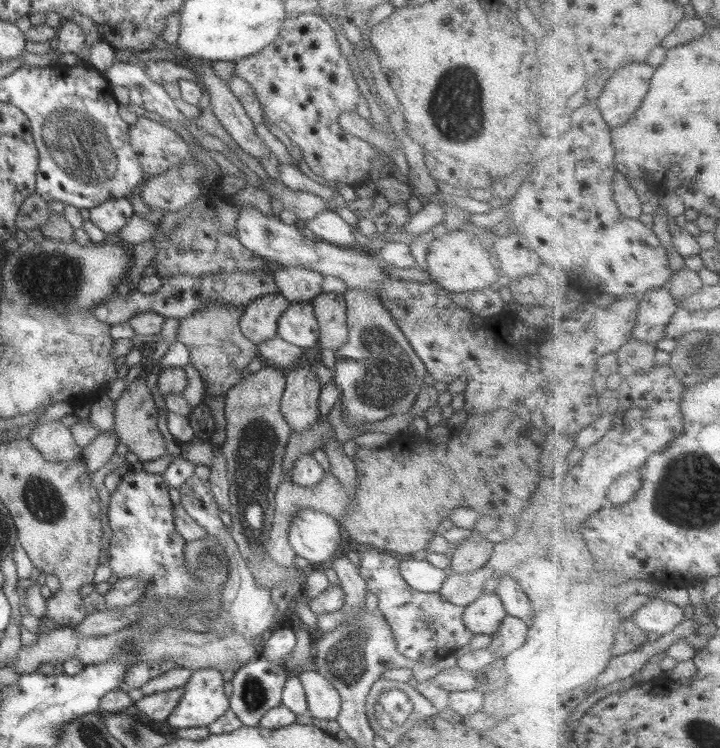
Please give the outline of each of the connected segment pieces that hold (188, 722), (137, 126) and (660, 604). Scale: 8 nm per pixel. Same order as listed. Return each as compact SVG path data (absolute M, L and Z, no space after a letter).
M216 667L193 671L183 686L181 699L166 720L168 724L175 728L202 728L216 722L229 709L229 698L224 693L223 684L222 673Z
M139 117L128 132L132 150L144 169L146 179L194 159L180 132L147 117Z
M652 599L634 614L636 624L649 634L674 633L687 620L682 606L664 599Z

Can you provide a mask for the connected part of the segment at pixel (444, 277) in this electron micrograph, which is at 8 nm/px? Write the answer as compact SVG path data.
M458 228L436 237L428 245L426 255L427 268L431 278L450 293L462 293L482 290L492 282L498 282L501 271L493 261L490 252L485 249L481 240L472 232Z

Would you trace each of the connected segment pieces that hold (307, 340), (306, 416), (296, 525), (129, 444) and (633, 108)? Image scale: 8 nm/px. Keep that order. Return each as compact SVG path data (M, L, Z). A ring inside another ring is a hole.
M309 301L293 302L278 317L277 336L300 348L317 346L319 324Z
M311 365L286 374L285 392L281 396L280 410L292 432L308 430L321 419L319 392L323 387Z
M298 510L287 530L287 540L298 557L309 561L313 568L329 563L348 544L339 522L324 512Z
M135 378L126 386L122 395L115 401L113 431L118 435L119 442L124 444L128 450L134 452L140 463L149 460L158 460L161 456L168 455L165 447L165 439L157 426L157 418L160 415L155 405L151 390L146 384L146 378Z
M635 63L609 75L600 108L610 126L624 126L635 117L651 92L657 70L647 63Z

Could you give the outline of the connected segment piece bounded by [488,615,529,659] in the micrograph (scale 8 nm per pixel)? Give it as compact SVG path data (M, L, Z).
M507 615L496 633L491 635L492 641L488 647L494 648L494 654L503 659L524 644L528 630L528 626L520 618Z

